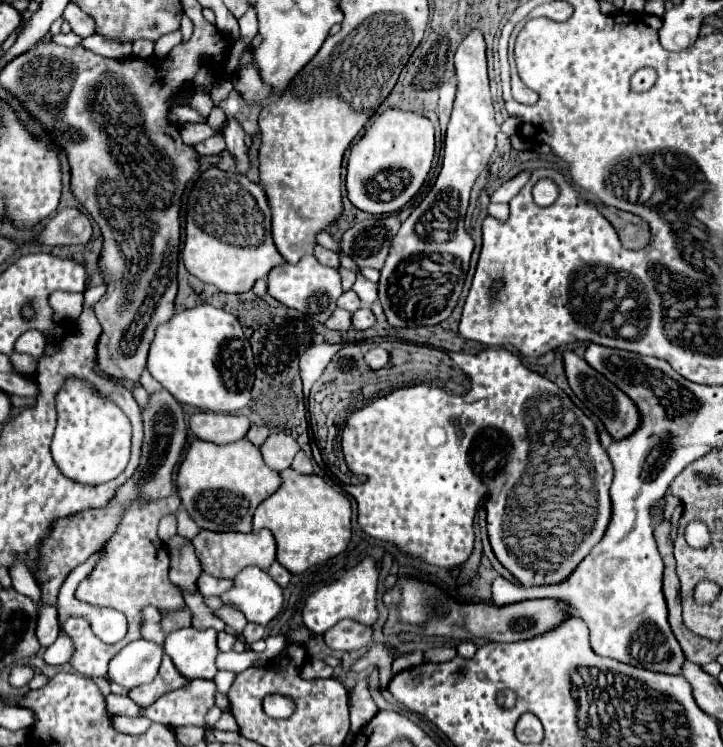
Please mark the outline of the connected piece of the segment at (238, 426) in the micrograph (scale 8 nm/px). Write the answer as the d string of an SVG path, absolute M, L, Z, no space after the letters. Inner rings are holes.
M200 411L190 417L190 431L202 441L212 441L218 445L244 439L248 429L250 429L250 421L244 415Z

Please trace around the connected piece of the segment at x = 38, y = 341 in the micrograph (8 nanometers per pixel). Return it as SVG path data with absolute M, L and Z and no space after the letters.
M34 329L22 333L16 341L16 351L18 353L28 353L28 355L34 355L34 357L40 357L44 347L46 347L44 335L40 331L34 331Z

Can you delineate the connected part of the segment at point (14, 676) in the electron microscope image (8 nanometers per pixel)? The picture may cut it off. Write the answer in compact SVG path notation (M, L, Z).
M18 665L10 671L10 685L12 687L24 687L32 679L32 675L34 675L34 669L30 669L26 665Z

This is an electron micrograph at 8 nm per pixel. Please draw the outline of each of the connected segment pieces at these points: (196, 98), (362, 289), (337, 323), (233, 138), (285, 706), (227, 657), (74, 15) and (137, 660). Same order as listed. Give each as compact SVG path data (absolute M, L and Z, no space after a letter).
M194 93L193 95L187 106L202 113L206 117L212 111L212 107L214 107L210 93Z
M358 273L358 279L356 279L356 283L354 283L352 289L358 293L358 297L360 297L360 301L362 301L364 305L372 305L372 303L378 299L378 285L370 283L370 281L364 279L360 273Z
M336 309L330 319L324 323L328 329L338 329L338 331L348 331L352 327L352 313L344 309Z
M228 119L228 127L224 129L226 149L234 157L234 171L240 175L246 175L250 169L250 157L248 157L248 145L244 143L244 129L236 119Z
M268 695L268 699L264 699L264 711L274 719L284 719L292 715L292 701L282 695Z
M228 651L228 653L218 653L216 665L218 665L218 669L226 669L226 671L240 673L240 671L248 669L252 661L256 661L254 651L242 651L242 653Z
M68 3L64 19L72 25L72 31L80 37L90 37L96 33L96 21L88 13L84 13L76 3Z
M132 641L110 661L108 675L126 689L150 683L156 677L162 653L162 647L152 641Z

